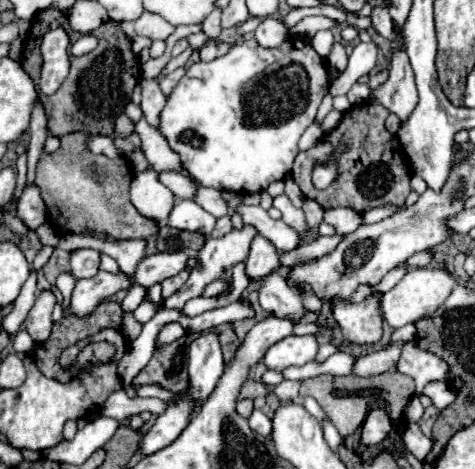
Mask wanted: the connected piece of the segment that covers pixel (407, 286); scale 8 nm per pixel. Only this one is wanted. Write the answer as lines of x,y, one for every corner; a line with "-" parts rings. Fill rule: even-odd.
410,267
408,273
390,291
386,291
382,295
382,299
380,299
382,317
386,317
386,321
392,329
400,329
406,323
414,323
422,317
428,317
430,313
434,313
444,303
444,299
450,295
454,283
456,281
452,279
452,275
442,271
442,269

